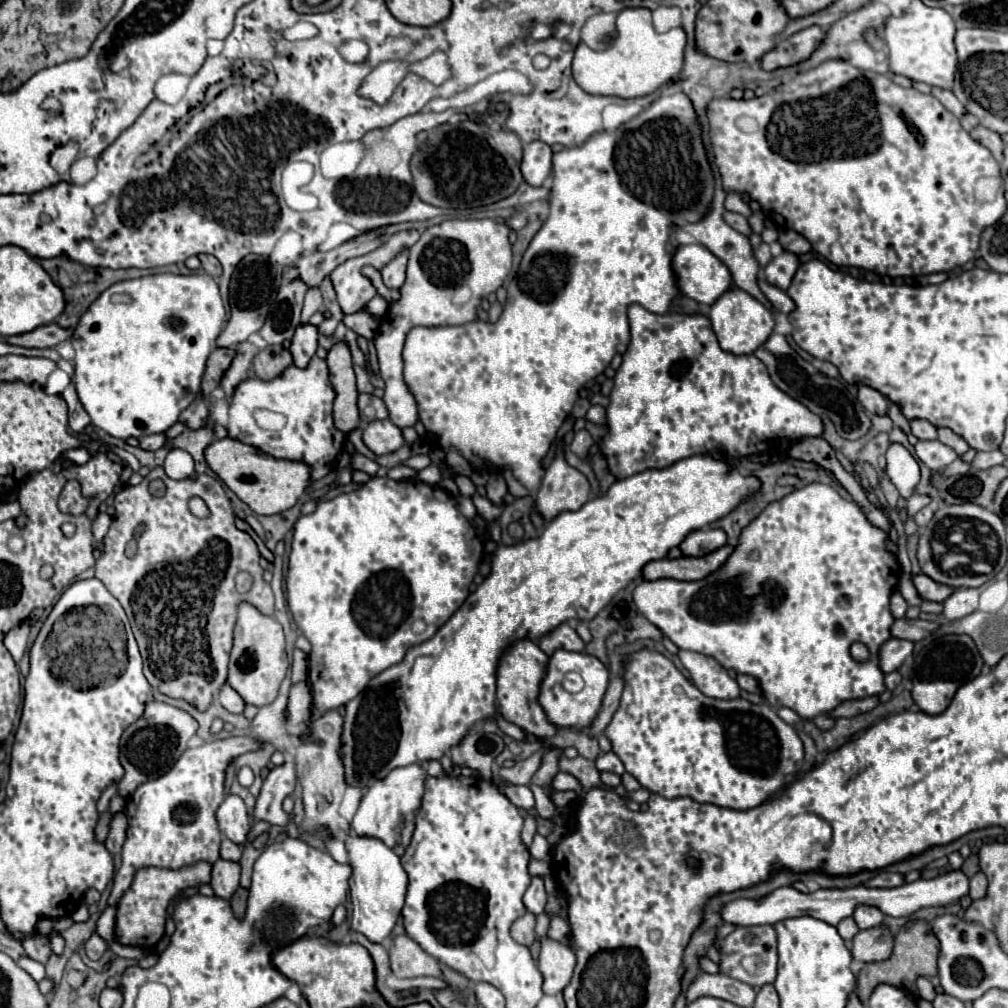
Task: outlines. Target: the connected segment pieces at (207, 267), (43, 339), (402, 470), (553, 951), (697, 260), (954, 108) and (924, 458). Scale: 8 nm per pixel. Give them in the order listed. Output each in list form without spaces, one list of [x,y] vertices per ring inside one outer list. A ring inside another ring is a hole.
[[[201,254],[199,260],[201,260],[201,266],[203,266],[203,270],[205,270],[207,274],[211,274],[213,278],[219,278],[219,276],[221,276],[221,264],[219,264],[219,260],[217,260],[215,256],[211,256],[211,254]]]
[[[55,322],[51,324],[43,324],[31,332],[19,334],[19,336],[9,336],[5,338],[5,342],[9,344],[17,344],[23,348],[51,348],[57,342],[63,342],[71,336],[71,330],[61,330],[61,326],[57,326]]]
[[[393,466],[387,472],[387,476],[393,478],[393,480],[411,480],[415,474],[417,472],[413,468],[409,468],[409,466]]]
[[[543,936],[539,942],[539,972],[543,974],[543,992],[557,994],[571,982],[573,968],[577,964],[575,952],[571,946],[551,940],[547,936]]]
[[[701,244],[679,246],[671,266],[679,292],[699,304],[711,306],[725,290],[729,290],[729,286],[733,286],[729,270],[725,270],[725,266],[721,266],[721,262],[717,262],[717,258]]]
[[[933,88],[931,94],[949,110],[953,112],[955,116],[963,116],[965,114],[965,106],[955,98],[955,94],[951,90],[945,90],[945,88]]]
[[[919,440],[915,444],[915,456],[931,470],[939,470],[957,458],[955,450],[941,444],[939,440]]]

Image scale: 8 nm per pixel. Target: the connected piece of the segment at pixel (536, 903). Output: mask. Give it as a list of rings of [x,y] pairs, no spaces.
[[[535,876],[535,878],[531,880],[531,886],[527,888],[523,902],[525,902],[527,910],[529,910],[529,912],[533,912],[533,914],[541,914],[541,912],[545,910],[545,904],[547,904],[547,894],[545,894],[543,876]]]

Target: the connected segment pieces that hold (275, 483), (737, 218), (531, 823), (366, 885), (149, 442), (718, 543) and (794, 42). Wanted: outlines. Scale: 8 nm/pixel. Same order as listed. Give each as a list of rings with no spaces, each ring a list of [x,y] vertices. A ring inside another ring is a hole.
[[[233,438],[213,440],[205,448],[205,462],[209,468],[257,514],[281,514],[289,510],[309,486],[309,466],[303,462],[277,460],[255,446]]]
[[[725,212],[723,214],[725,222],[729,222],[729,226],[733,226],[737,232],[741,234],[751,234],[751,228],[749,228],[749,222],[743,214],[735,214],[735,212]]]
[[[527,814],[527,818],[525,818],[525,826],[523,826],[523,832],[521,832],[521,838],[523,838],[523,842],[529,846],[531,844],[531,840],[533,840],[533,836],[535,836],[535,832],[537,832],[537,816],[535,814]]]
[[[347,834],[345,846],[349,854],[349,866],[353,870],[349,878],[353,902],[351,930],[365,934],[371,942],[387,942],[397,918],[401,916],[401,906],[405,904],[407,874],[399,862],[399,856],[379,838]]]
[[[151,434],[151,436],[143,436],[139,438],[141,448],[145,450],[159,450],[165,444],[165,434]]]
[[[721,528],[695,530],[685,538],[685,542],[681,544],[681,550],[685,556],[707,556],[717,548],[725,546],[725,542],[727,542],[727,534]]]
[[[809,26],[797,34],[781,40],[773,50],[769,50],[761,58],[763,70],[775,70],[781,66],[791,66],[791,64],[797,64],[797,62],[809,58],[811,52],[823,40],[823,36],[825,34],[819,26]]]

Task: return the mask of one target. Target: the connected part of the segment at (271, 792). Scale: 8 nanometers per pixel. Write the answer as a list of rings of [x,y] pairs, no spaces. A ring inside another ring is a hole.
[[[287,760],[283,766],[277,766],[269,772],[269,776],[263,780],[253,820],[265,820],[269,824],[285,826],[289,822],[287,812],[281,808],[285,796],[289,796],[295,788],[295,766],[291,760]]]

